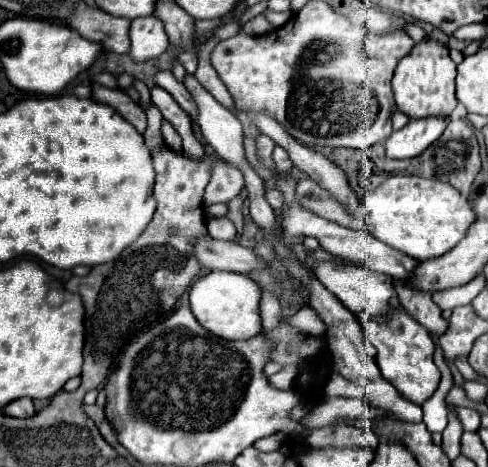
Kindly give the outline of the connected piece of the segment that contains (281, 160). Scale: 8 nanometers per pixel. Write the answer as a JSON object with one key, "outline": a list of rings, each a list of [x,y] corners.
{"outline":[[[276,146],[276,148],[274,148],[272,158],[274,158],[274,164],[276,164],[276,168],[278,168],[280,172],[284,172],[284,174],[290,172],[292,162],[290,162],[290,158],[288,158],[288,152],[286,152],[282,146]]]}

